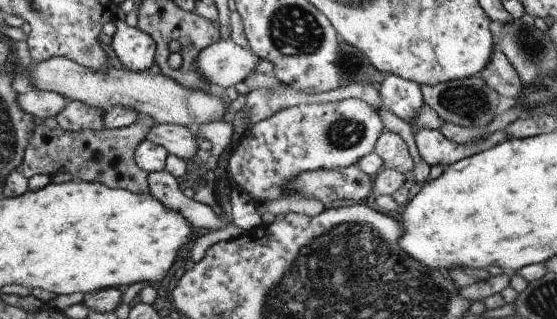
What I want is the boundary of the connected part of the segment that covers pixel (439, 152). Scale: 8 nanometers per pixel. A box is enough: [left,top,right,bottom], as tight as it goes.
[414,128,507,168]

